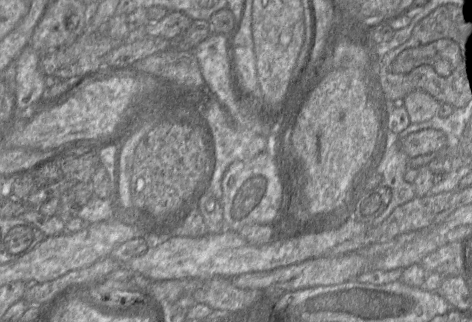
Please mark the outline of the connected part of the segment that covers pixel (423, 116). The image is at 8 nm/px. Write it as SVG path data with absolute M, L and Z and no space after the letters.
M423 90L411 92L400 104L409 112L413 124L430 120L436 115L447 116L454 111L452 105Z

